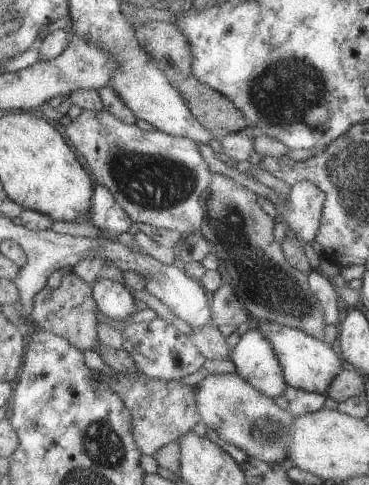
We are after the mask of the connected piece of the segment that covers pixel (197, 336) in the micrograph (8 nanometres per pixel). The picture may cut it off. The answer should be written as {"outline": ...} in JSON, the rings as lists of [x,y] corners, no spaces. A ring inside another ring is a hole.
{"outline":[[[209,323],[192,331],[189,338],[199,347],[207,359],[223,360],[227,357],[230,358],[230,352],[233,348],[229,346],[227,337],[221,334],[218,326]]]}

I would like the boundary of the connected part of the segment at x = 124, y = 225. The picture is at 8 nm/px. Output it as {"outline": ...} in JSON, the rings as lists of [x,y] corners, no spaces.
{"outline":[[[96,185],[92,203],[90,213],[92,217],[89,222],[107,232],[107,235],[112,237],[122,235],[133,226],[129,213],[120,205],[120,202],[117,202],[112,190],[105,185]]]}

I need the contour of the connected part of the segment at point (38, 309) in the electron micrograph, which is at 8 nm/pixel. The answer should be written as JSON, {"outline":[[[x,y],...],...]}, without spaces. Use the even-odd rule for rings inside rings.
{"outline":[[[69,270],[63,277],[62,283],[55,289],[45,287],[34,300],[32,320],[37,322],[41,329],[68,338],[73,346],[81,350],[93,349],[98,353],[97,339],[97,310],[98,302],[94,297],[94,288],[75,271]]]}

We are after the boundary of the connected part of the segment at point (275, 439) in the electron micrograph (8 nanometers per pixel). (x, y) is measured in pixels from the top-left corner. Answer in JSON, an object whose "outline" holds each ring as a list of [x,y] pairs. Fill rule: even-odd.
{"outline":[[[239,373],[209,375],[197,386],[200,413],[207,428],[216,430],[227,442],[237,445],[250,457],[273,464],[289,459],[291,436],[294,433],[294,414],[278,405],[276,399],[256,389]]]}

